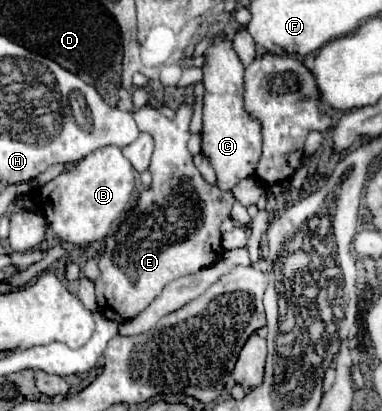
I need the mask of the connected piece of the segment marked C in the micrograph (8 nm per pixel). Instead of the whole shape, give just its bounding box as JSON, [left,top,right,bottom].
[201,34,263,190]

